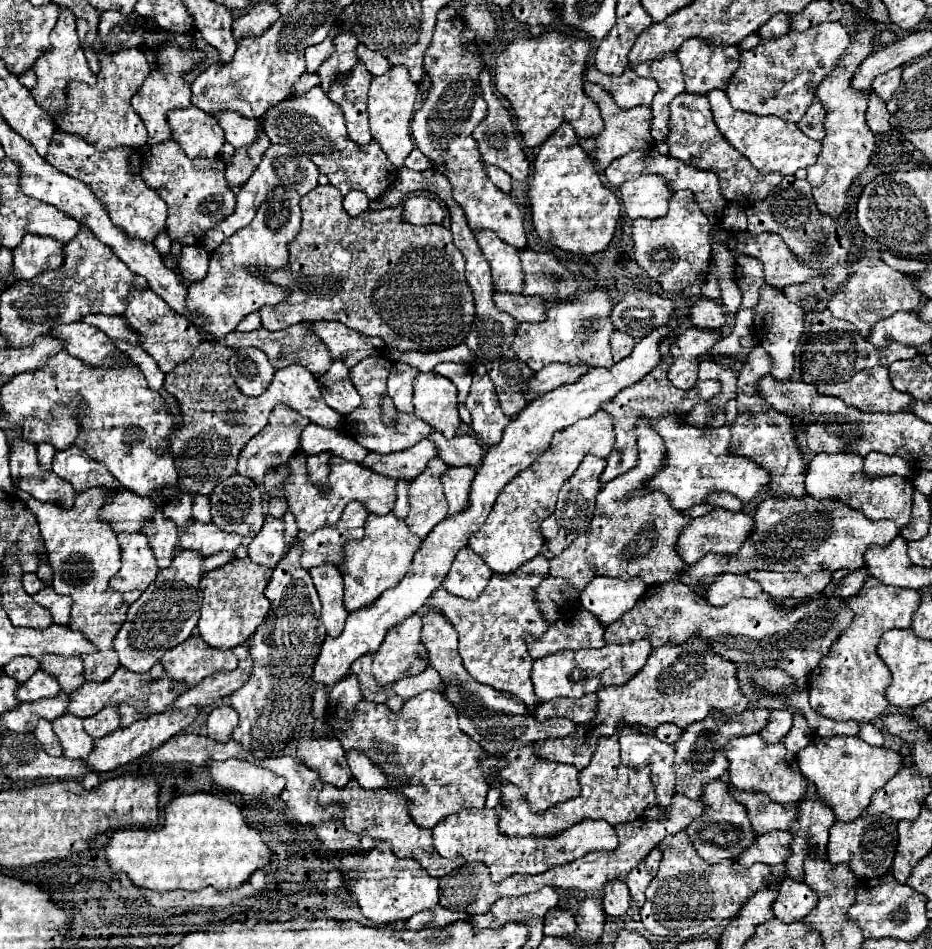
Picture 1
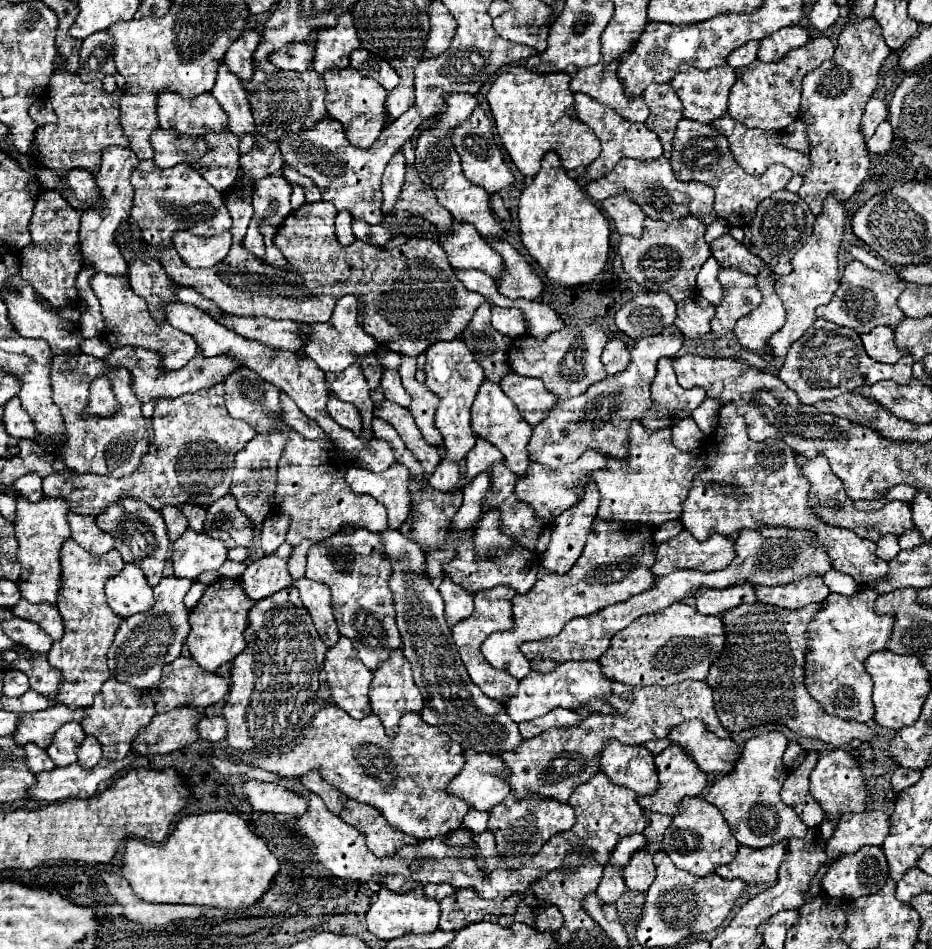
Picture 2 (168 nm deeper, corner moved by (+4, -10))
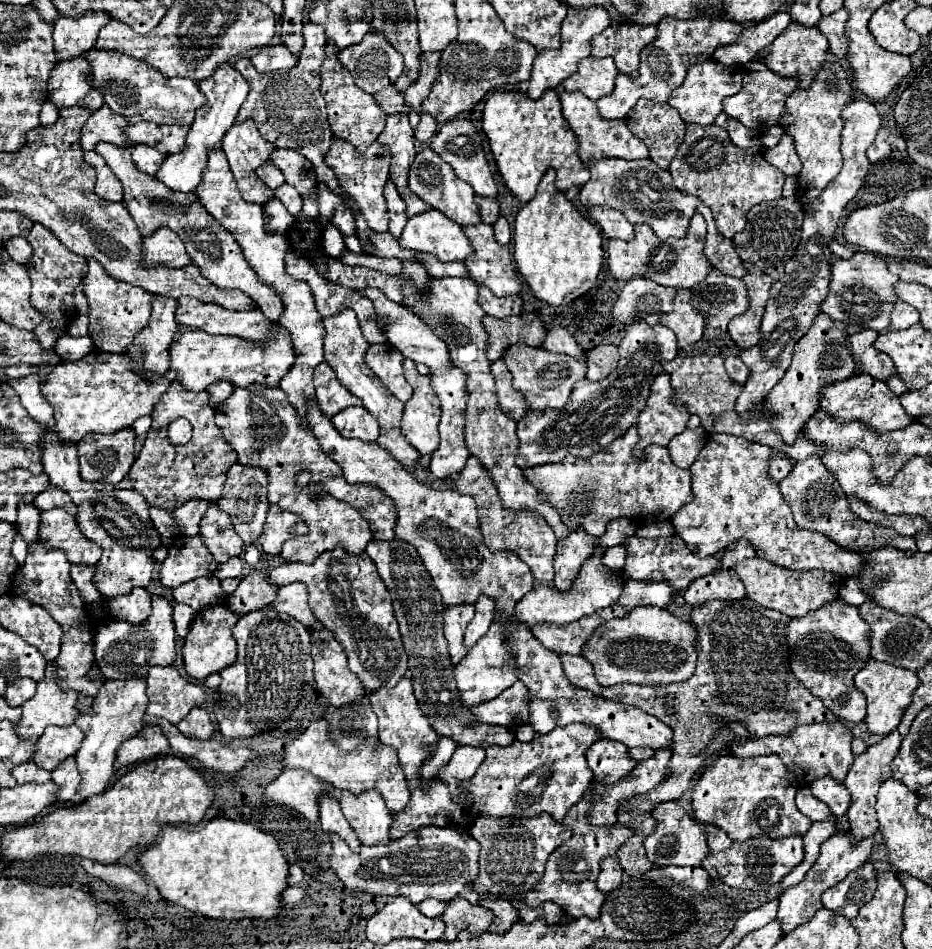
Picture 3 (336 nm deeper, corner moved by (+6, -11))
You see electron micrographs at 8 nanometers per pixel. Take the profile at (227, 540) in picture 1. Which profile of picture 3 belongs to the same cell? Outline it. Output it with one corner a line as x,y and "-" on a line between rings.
178,536
168,548
168,556
160,568
160,582
166,588
178,588
200,576
210,576
218,568
214,556
206,550
202,536

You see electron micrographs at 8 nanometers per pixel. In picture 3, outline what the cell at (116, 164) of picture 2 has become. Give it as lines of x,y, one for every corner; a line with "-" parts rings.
94,150
84,154
84,160
90,162
96,172
98,172
98,180
96,180
96,194
102,200
110,200
110,202
122,202
122,184
118,182
118,178
114,178
114,172
110,170
110,166
106,166
106,162
102,162
100,154
94,154

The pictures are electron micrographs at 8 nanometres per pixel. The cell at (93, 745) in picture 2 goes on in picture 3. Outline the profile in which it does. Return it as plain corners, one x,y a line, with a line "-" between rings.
76,756
66,758
66,762
62,762
54,772
52,772
52,782
58,784
58,802
68,802
74,798
82,776
78,774
78,766
76,766

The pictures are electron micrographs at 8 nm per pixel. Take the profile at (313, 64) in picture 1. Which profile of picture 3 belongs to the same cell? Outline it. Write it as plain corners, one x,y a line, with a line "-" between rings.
278,44
278,46
260,48
260,52
254,54
250,60
258,72
274,72
274,70
292,68
298,62
298,56
290,54
290,50
286,50
286,46

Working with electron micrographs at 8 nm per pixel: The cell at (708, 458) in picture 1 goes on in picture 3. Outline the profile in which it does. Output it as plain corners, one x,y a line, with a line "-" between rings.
630,428
626,430
626,434
622,438
616,438
610,446
606,446
606,450
598,450
592,458
574,458
568,456
564,458
564,462
556,462
556,464
542,464
542,466
534,466
534,468
526,468
524,476
542,492
546,492
550,496
550,506
554,506
560,512
562,522
574,530
578,526
584,526
584,530
592,536
602,536
606,532
608,522
616,520
616,518
630,518
632,522
636,522
638,526
646,526
652,520
670,520
678,510
688,504
693,499
691,490
690,470
682,470
678,466
674,466
668,448
664,446
648,446
644,450
644,458
638,458
634,454
634,446
638,444
638,428

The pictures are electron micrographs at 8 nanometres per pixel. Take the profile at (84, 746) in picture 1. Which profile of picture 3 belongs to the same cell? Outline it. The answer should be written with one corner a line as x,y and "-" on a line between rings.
48,726
44,734
38,738
38,746
34,748
32,760
46,770
54,770
60,762
64,762
68,756
74,756
78,752
78,746
82,744
84,734
78,726

